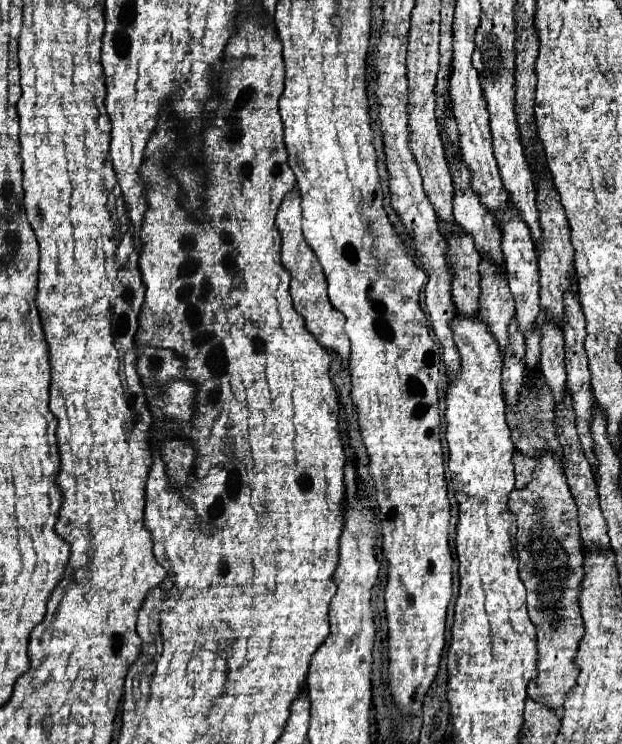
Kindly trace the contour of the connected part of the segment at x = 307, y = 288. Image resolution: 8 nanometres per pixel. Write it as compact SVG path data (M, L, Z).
M289 191L279 207L277 213L277 229L281 233L283 245L281 245L281 263L285 269L289 269L291 273L291 297L293 297L293 305L295 311L299 315L303 315L307 329L315 335L315 339L329 349L333 355L341 357L341 367L349 365L349 353L351 353L351 345L349 345L349 337L343 331L345 325L345 317L329 303L327 297L327 281L323 275L323 269L313 253L313 249L307 247L307 241L301 233L301 205L299 205L299 193L297 191Z

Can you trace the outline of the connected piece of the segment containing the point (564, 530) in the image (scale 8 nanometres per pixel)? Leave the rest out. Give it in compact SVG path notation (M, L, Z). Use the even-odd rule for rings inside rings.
M551 455L539 459L537 471L525 489L513 489L509 509L517 515L517 553L519 577L527 589L529 617L537 629L537 669L539 675L527 687L527 695L555 711L561 711L563 701L579 677L575 663L577 647L583 637L583 617L579 593L583 583L583 543L577 525L577 507L561 463Z

